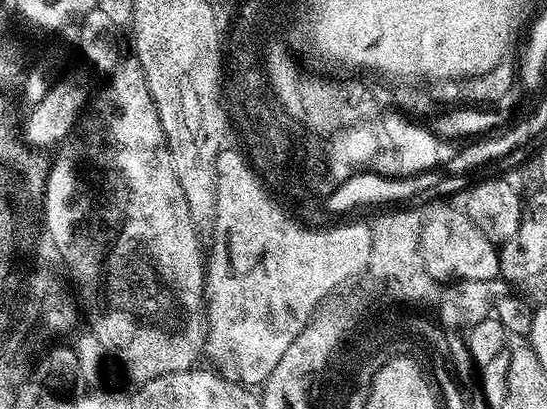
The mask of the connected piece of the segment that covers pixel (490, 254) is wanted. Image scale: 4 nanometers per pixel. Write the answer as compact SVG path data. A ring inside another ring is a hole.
M442 205L425 214L425 221L419 231L419 255L423 257L423 265L428 275L440 282L457 280L492 280L499 276L498 249L495 242L489 241L472 223L470 216L461 208L453 209L450 205Z

